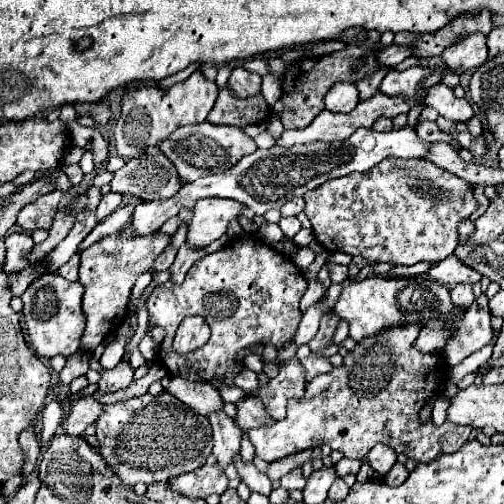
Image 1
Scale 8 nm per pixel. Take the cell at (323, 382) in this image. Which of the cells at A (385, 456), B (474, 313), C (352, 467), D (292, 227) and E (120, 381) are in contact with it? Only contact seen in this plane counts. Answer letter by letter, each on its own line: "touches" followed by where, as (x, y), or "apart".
A: touches (383, 444)
B: touches (446, 360)
C: touches (353, 458)
D: apart
E: apart

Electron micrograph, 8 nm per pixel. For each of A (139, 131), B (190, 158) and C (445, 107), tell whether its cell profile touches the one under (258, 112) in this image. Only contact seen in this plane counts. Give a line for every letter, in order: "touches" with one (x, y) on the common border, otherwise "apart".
A: touches (213, 105)
B: touches (224, 124)
C: apart

